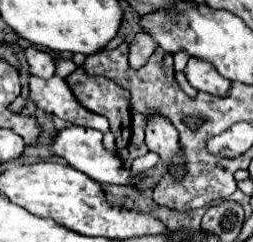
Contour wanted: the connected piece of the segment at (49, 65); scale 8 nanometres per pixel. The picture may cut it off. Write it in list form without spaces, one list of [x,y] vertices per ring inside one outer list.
[[[32,47],[24,49],[26,53],[26,61],[30,65],[30,73],[36,75],[36,77],[42,77],[42,79],[50,79],[56,71],[56,65],[52,61],[52,57],[48,53],[42,53],[42,51],[36,51]]]

